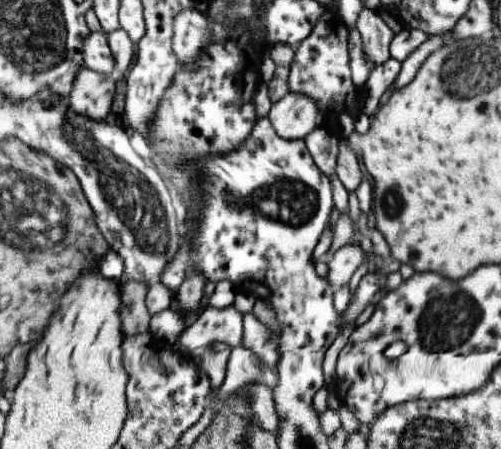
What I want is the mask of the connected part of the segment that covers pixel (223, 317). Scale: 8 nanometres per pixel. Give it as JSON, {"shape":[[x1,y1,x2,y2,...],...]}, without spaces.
{"shape":[[204,304,196,320,178,334,175,343,187,350,211,342,225,343,230,349,243,347,241,318,233,306,219,309]]}

